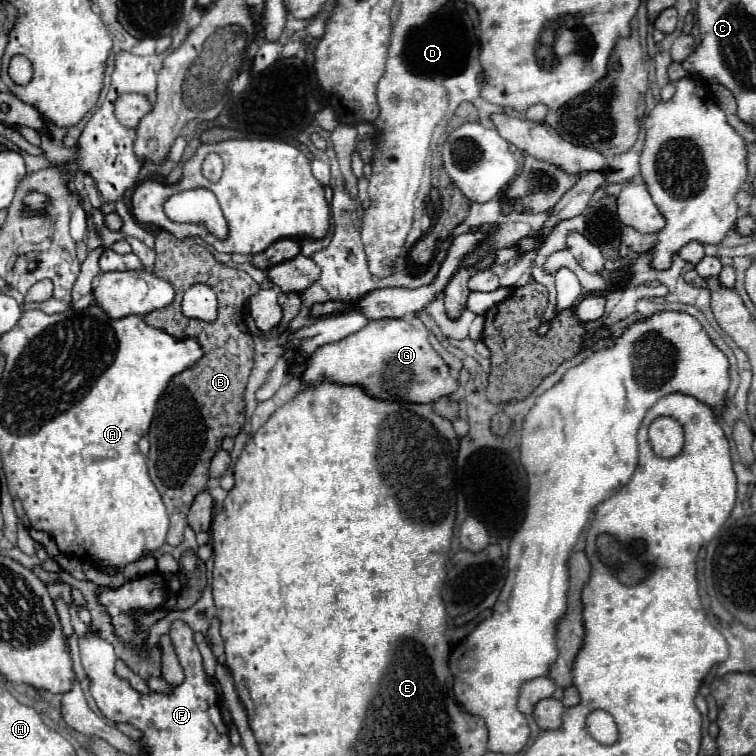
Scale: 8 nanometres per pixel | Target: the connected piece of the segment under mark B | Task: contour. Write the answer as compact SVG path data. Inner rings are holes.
M159 230L155 236L155 270L153 274L171 282L175 288L173 304L153 310L143 316L145 324L159 328L177 340L195 338L203 348L203 360L199 364L173 376L157 402L157 414L149 428L151 450L147 456L149 476L163 496L167 514L171 520L167 544L177 546L183 540L187 526L187 512L199 492L205 490L209 480L209 462L221 448L225 436L235 438L245 426L245 386L253 366L253 338L243 322L245 302L259 292L249 274L237 268L219 264L201 244L191 240L177 240L173 234ZM189 282L201 282L213 288L219 300L219 316L213 324L201 320L189 320L181 312L181 296L189 288Z

